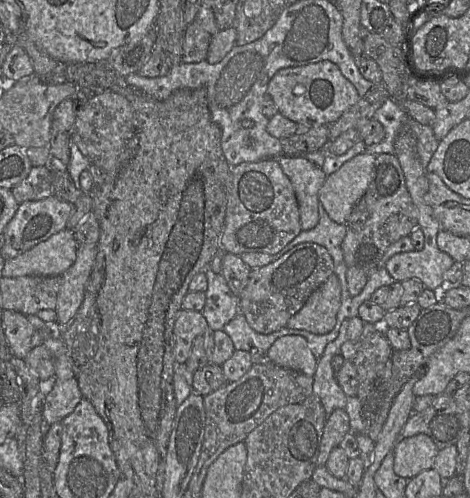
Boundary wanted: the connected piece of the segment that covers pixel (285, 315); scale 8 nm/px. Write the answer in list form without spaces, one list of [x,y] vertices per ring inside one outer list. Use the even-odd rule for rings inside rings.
[[[313,242],[297,244],[266,266],[252,268],[248,283],[239,298],[239,312],[254,331],[260,334],[276,332],[287,327],[289,319],[333,273],[334,262],[325,247]]]

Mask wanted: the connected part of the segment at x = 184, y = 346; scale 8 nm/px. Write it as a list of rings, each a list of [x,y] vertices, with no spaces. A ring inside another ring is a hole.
[[[181,309],[174,324],[174,357],[177,363],[186,363],[193,342],[199,335],[210,330],[202,312]]]

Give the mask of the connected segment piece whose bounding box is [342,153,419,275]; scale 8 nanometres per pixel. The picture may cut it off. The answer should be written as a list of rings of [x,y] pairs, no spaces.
[[[383,153],[376,156],[368,189],[354,206],[346,225],[347,233],[342,243],[346,266],[360,268],[367,275],[384,267],[385,253],[392,244],[409,236],[419,227],[417,209],[395,154]]]

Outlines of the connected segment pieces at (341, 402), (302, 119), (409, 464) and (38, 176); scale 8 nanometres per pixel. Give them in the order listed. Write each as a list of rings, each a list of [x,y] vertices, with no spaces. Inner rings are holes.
[[[348,319],[341,324],[337,338],[325,347],[313,375],[313,395],[319,397],[327,416],[335,409],[345,409],[347,404],[347,395],[338,384],[332,366],[333,357],[340,355],[341,346],[347,341],[347,327]]]
[[[329,60],[280,69],[270,80],[267,94],[283,116],[299,125],[299,131],[301,127],[311,128],[336,122],[360,98],[355,86]]]
[[[426,434],[400,438],[393,450],[394,472],[400,477],[411,479],[431,469],[438,452],[436,444]]]
[[[33,166],[29,175],[11,189],[18,204],[42,200],[53,195],[49,166]]]

